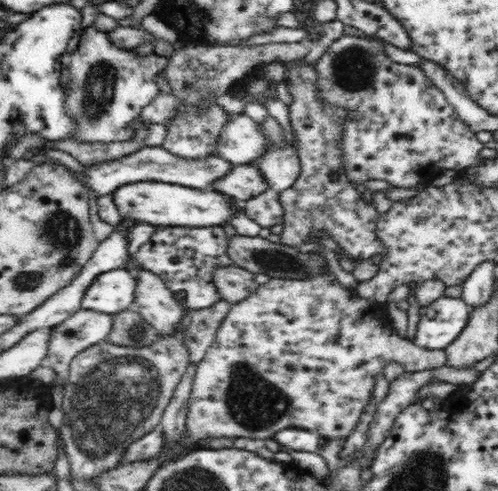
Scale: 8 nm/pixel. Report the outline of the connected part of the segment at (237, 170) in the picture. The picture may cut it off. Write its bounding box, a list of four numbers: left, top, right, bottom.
[211,164,268,201]

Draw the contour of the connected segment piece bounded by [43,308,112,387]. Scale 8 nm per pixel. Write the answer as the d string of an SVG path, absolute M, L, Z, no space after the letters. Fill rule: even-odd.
M84 308L53 327L50 342L48 342L47 355L43 362L44 366L48 366L56 371L56 382L54 382L52 387L66 384L72 358L75 358L76 354L80 354L82 350L104 343L110 330L112 330L112 315Z

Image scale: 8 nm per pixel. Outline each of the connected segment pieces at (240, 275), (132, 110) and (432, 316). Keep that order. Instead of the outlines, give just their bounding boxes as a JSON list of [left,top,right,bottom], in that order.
[[212,264,260,304],[64,23,169,142],[412,296,471,350]]

